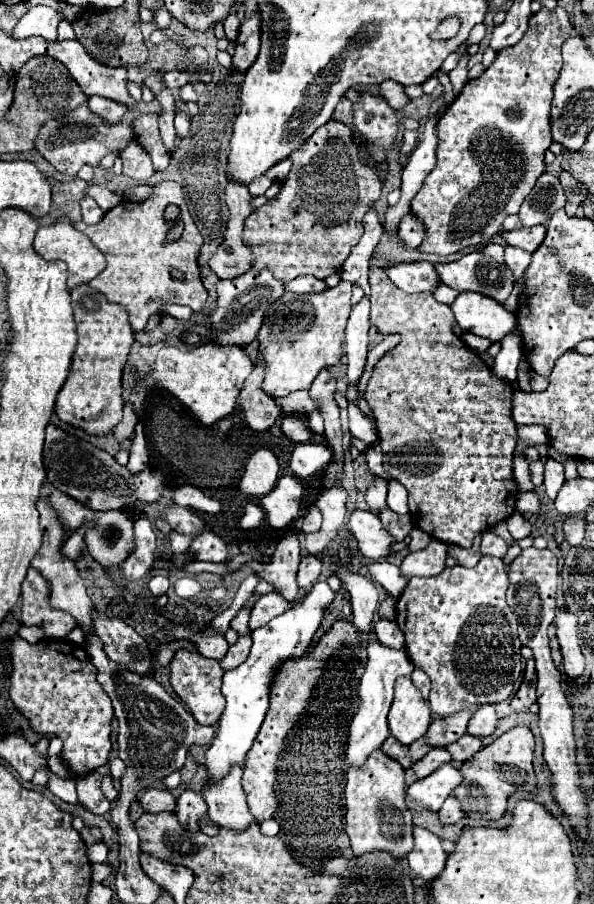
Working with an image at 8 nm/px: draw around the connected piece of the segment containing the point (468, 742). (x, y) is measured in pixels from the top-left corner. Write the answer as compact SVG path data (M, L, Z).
M465 734L465 736L459 738L457 742L449 744L447 750L451 752L451 756L453 756L455 762L465 762L465 760L469 760L481 746L483 746L483 744L481 744L479 738L471 736L471 734Z

